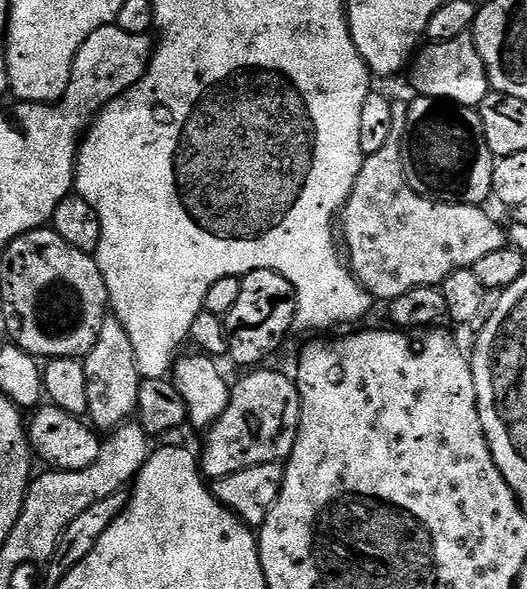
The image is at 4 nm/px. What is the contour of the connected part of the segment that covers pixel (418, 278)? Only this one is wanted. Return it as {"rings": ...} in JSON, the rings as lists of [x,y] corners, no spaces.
{"rings":[[[393,102],[394,129],[378,153],[365,158],[354,181],[354,189],[344,203],[339,226],[344,226],[348,246],[346,263],[373,300],[391,301],[419,287],[439,287],[450,273],[475,268],[482,257],[498,253],[506,245],[506,231],[484,212],[483,206],[441,203],[410,189],[400,162],[408,103]]]}

